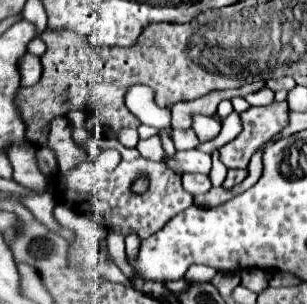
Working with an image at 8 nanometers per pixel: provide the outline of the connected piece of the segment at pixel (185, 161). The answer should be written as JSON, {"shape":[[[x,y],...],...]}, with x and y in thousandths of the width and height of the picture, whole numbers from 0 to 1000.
{"shape":[[[599,493],[599,500],[573,500],[573,513],[554,526],[554,520],[534,520],[534,533],[573,559],[580,572],[593,566],[651,566],[651,572],[678,572],[684,566],[684,546],[691,546],[691,526],[684,526],[684,507],[664,507],[651,493]]]}

